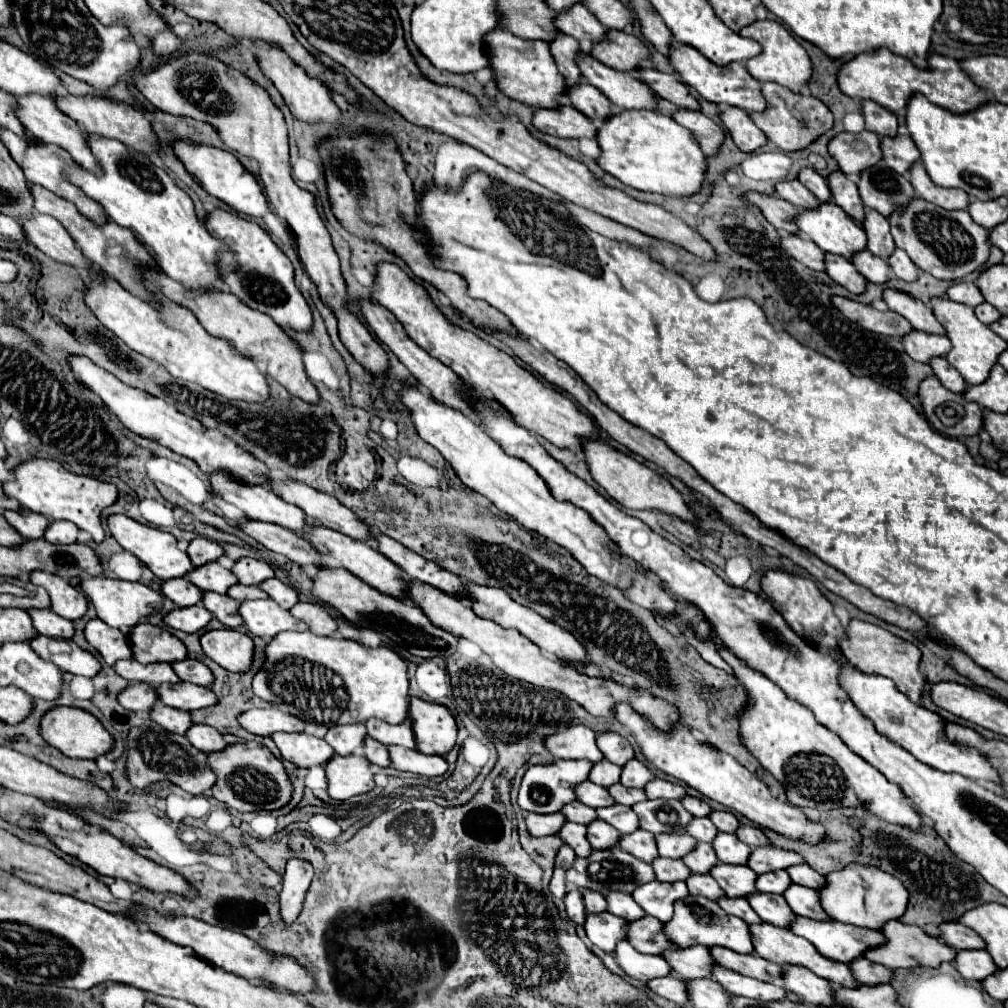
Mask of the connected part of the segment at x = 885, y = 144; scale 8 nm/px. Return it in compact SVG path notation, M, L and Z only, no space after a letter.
M903 134L881 138L881 152L883 162L891 170L897 170L897 174L905 174L911 168L911 164L919 160L917 146L911 142L909 136Z

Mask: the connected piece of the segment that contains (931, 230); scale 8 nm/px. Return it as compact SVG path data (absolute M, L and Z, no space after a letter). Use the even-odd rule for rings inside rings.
M913 198L909 206L899 206L891 216L891 234L895 246L905 250L915 266L941 280L961 280L965 274L979 270L989 258L989 230L977 226L967 210L945 210L923 198Z

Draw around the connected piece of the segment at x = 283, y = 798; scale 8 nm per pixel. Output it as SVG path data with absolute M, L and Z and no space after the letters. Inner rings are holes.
M243 742L243 744L227 744L227 750L219 750L217 754L205 754L209 758L209 768L217 774L217 782L211 788L215 800L223 802L229 808L239 812L255 812L255 810L277 810L291 800L291 782L287 772L269 748L259 742Z

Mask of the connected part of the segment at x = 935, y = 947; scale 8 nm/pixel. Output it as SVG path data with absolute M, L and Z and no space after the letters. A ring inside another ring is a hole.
M899 920L885 922L885 926L881 926L879 932L885 934L885 942L881 946L877 946L877 950L867 950L865 958L871 960L871 962L877 962L877 964L883 964L883 966L887 966L891 970L895 970L895 968L913 970L917 966L937 968L941 962L953 962L953 956L957 954L957 950L953 950L951 946L941 942L939 938L927 936L921 928L907 926L907 924L899 922Z

